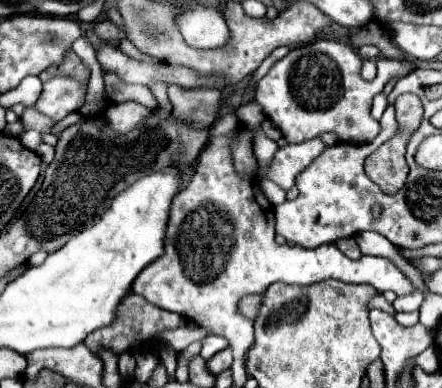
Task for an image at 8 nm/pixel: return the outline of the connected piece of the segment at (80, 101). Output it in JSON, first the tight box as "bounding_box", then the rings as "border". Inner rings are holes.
{"bounding_box":[35,76,87,120],"border":[[[55,76],[43,82],[43,92],[35,102],[35,108],[53,118],[63,120],[71,112],[79,112],[87,102],[87,86],[69,76]]]}

